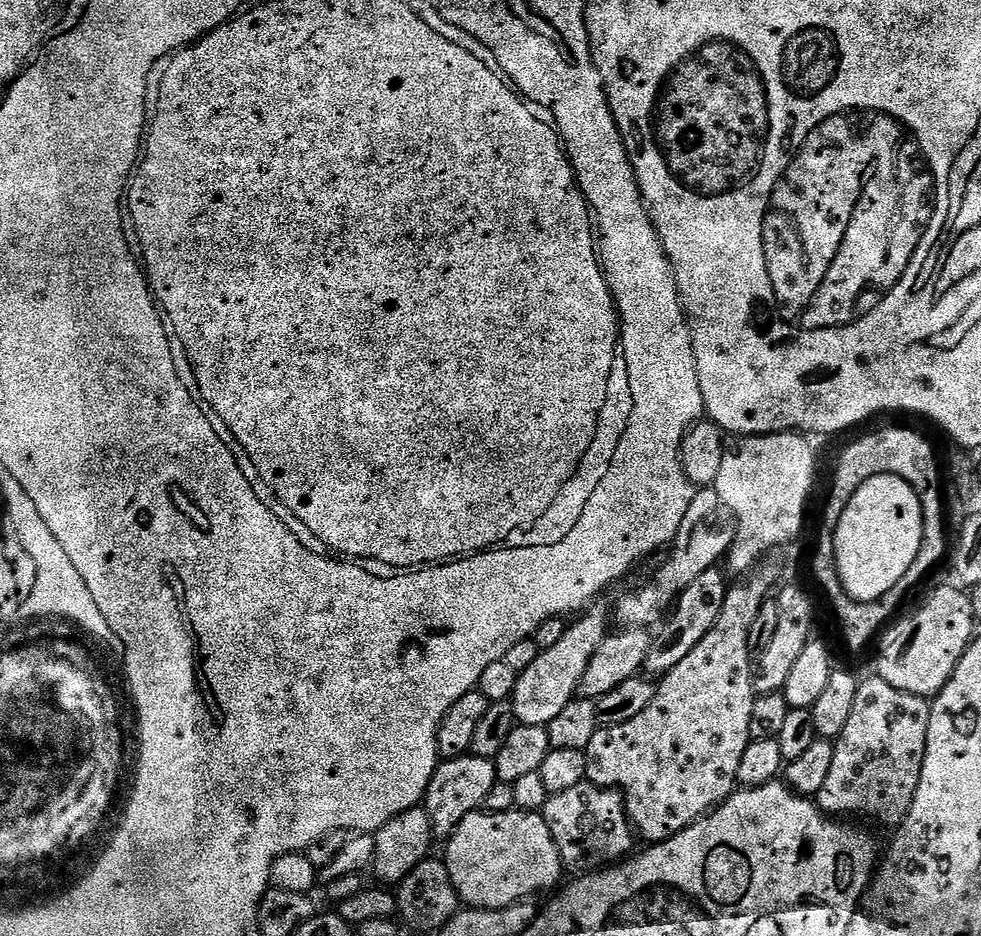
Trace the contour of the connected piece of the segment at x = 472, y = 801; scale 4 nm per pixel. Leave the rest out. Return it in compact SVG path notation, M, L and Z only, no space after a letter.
M459 756L453 760L437 763L436 772L430 778L428 793L424 796L422 806L428 811L432 823L432 835L447 838L470 813L483 809L486 794L497 783L496 761L481 756Z

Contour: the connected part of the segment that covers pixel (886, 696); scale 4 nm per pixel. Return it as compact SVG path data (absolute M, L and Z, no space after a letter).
M872 674L869 680L861 679L858 698L854 701L854 711L846 722L846 730L842 730L842 734L834 741L834 763L830 765L830 774L818 797L820 811L832 818L857 816L860 820L873 820L889 830L899 828L900 823L908 817L914 794L918 794L929 726L930 704L925 697L906 694L906 690L890 686L890 682L886 682L878 674Z

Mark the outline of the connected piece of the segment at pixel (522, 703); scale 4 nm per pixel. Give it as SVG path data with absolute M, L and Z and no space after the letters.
M597 606L589 607L586 614L573 619L571 621L573 624L569 623L567 627L565 627L562 639L559 640L555 646L541 650L538 654L538 658L534 658L532 665L529 666L525 672L517 675L516 689L514 690L511 701L512 709L520 724L543 728L550 722L554 722L554 717L557 716L571 700L577 699L580 691L580 683L582 682L582 674L586 674L586 666L590 666L590 658L594 658L598 646L602 646L602 642L610 634L610 627L608 628L608 618L610 622L609 609L607 612L604 608L596 607Z

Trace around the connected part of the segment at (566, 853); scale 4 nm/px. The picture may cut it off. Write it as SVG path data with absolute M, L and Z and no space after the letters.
M585 782L562 794L549 795L542 815L546 826L550 826L554 846L558 846L561 865L576 872L572 874L591 874L619 865L633 851L634 825L619 791Z

